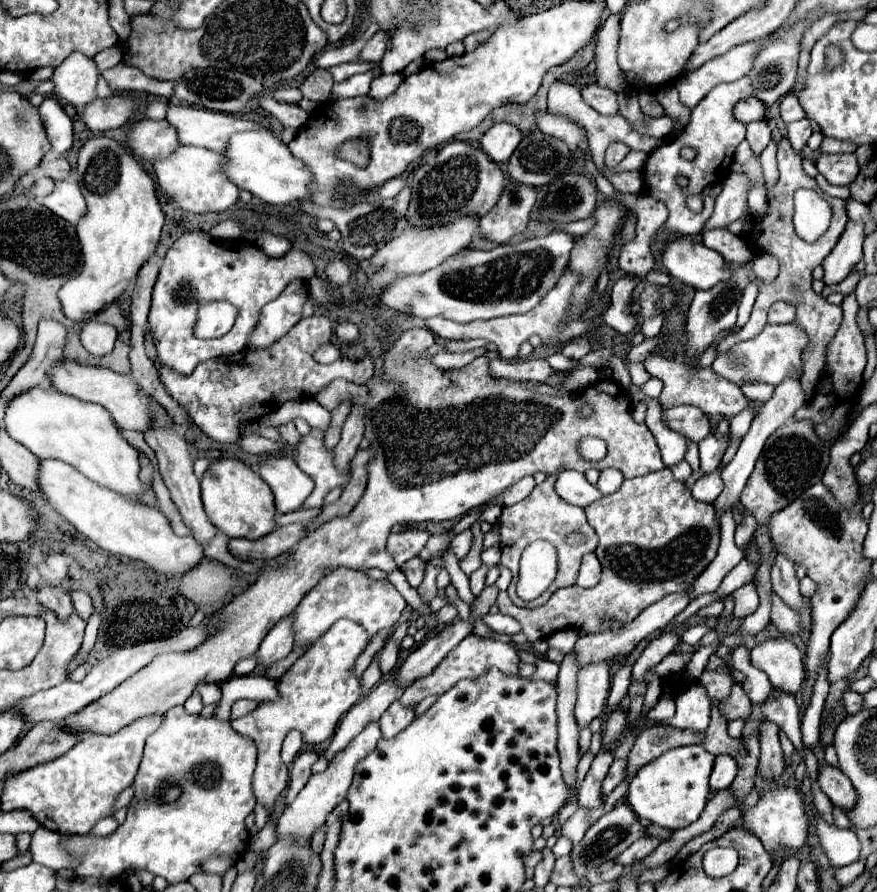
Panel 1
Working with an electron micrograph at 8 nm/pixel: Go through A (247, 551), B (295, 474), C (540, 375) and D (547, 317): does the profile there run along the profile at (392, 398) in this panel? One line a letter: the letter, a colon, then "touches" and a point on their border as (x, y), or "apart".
A: touches (297, 544)
B: apart
C: touches (502, 377)
D: touches (431, 331)

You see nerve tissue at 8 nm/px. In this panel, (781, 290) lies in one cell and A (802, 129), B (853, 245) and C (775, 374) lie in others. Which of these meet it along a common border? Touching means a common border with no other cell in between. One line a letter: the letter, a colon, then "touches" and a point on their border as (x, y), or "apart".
A: touches (792, 147)
B: touches (836, 243)
C: touches (806, 345)

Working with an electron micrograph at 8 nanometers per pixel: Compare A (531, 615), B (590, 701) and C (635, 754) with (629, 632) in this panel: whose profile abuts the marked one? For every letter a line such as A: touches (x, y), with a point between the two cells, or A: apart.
A: touches (657, 602)
B: touches (596, 662)
C: apart

